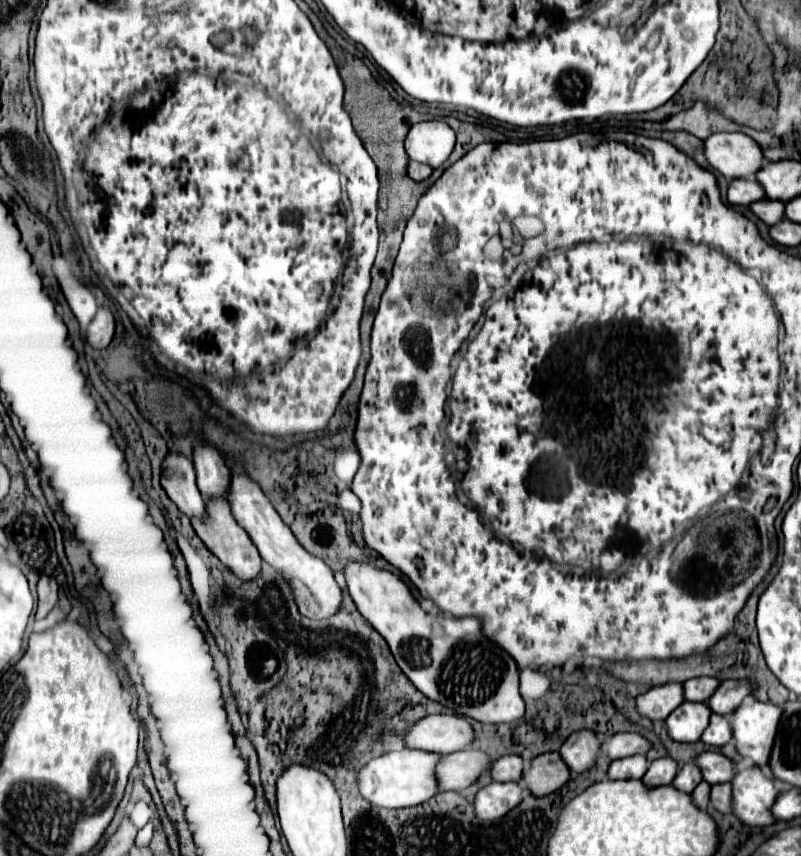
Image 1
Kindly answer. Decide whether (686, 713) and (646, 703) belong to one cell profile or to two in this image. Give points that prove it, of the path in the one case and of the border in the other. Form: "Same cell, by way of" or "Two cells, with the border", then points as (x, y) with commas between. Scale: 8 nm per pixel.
Two cells, with the border (664, 721), (667, 719), (667, 716), (669, 716), (669, 714), (671, 714), (671, 712), (673, 712), (675, 708), (678, 708), (684, 701)

